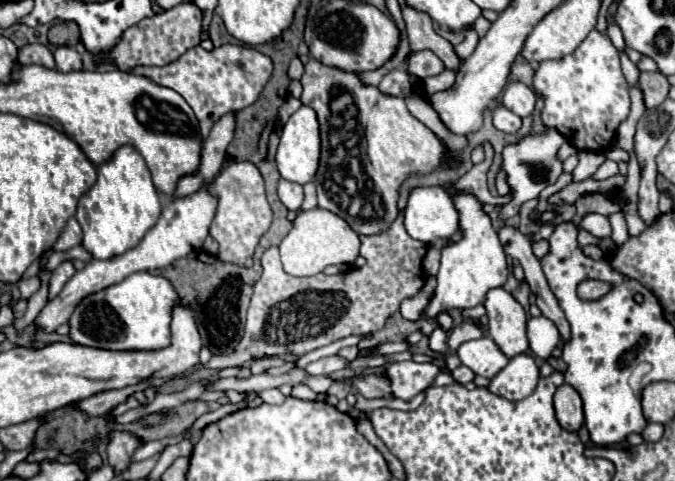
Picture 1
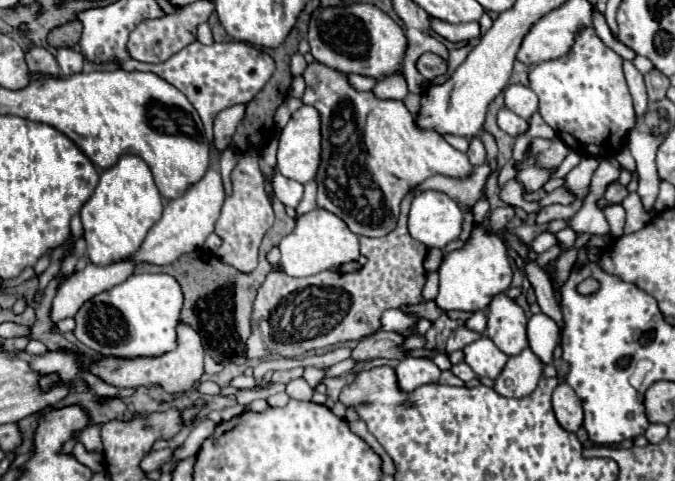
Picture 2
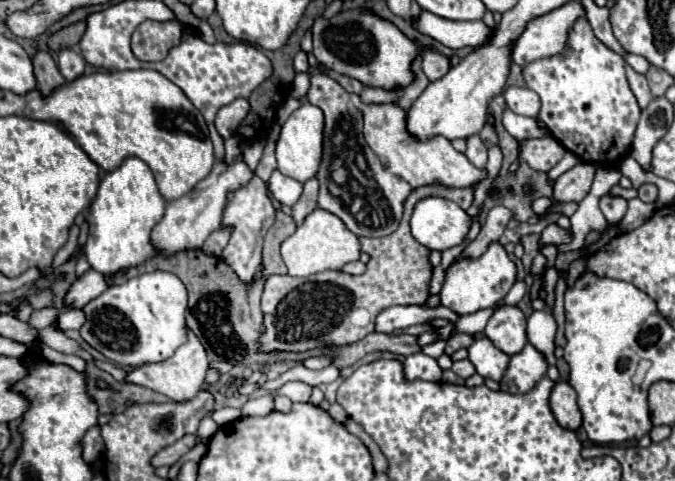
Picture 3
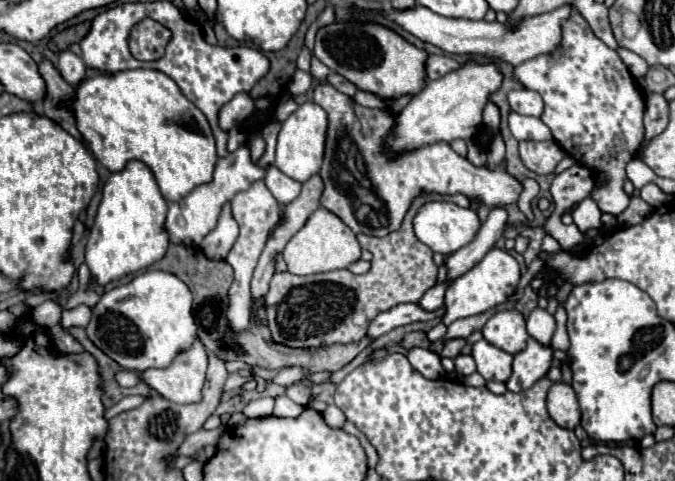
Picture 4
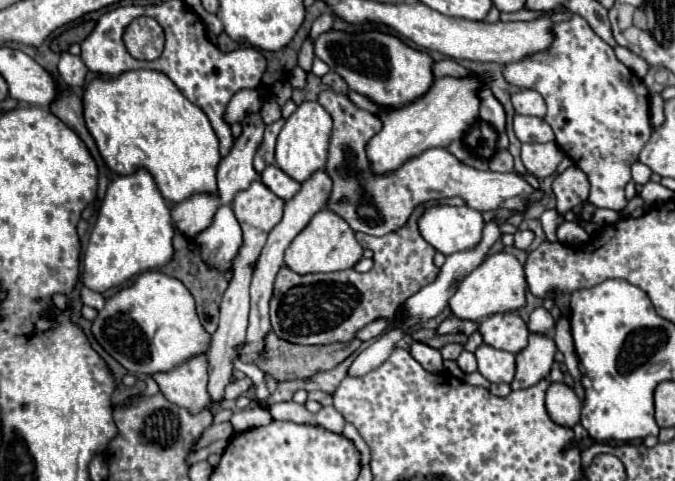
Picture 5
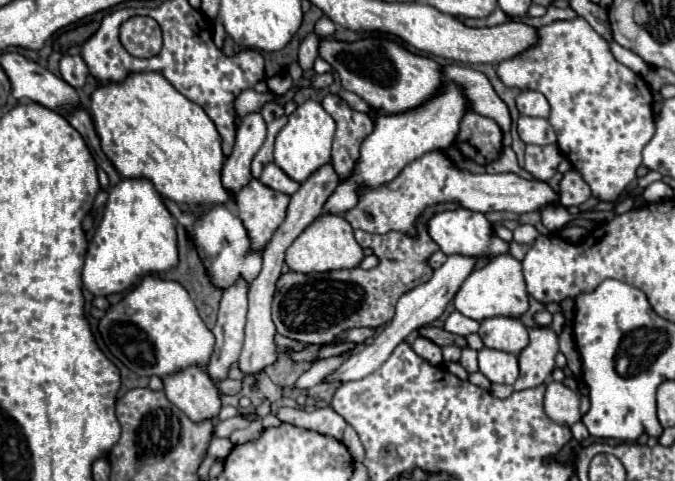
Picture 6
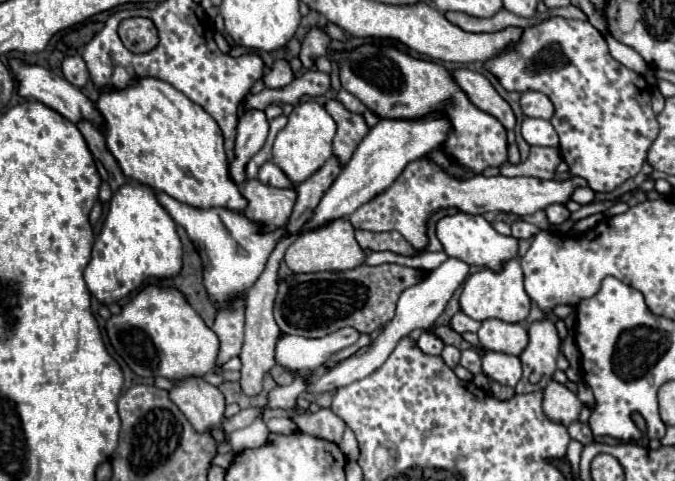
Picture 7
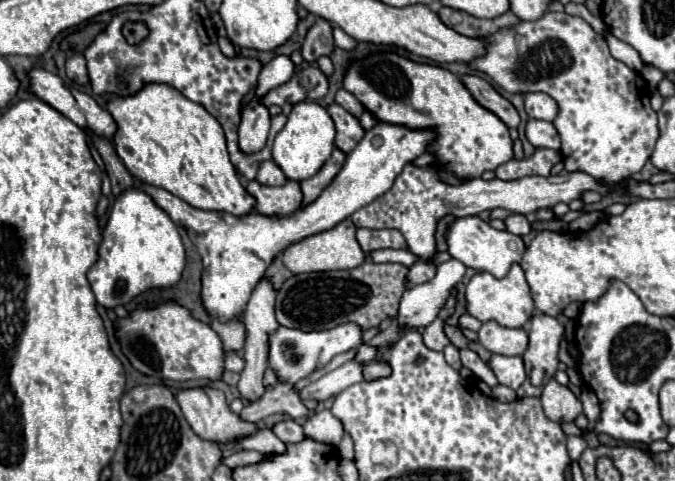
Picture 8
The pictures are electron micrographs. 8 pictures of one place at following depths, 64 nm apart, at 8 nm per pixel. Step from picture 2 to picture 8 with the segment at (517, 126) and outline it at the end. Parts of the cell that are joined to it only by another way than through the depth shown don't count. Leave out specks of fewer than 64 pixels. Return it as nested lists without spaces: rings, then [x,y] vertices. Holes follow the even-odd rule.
[[[528,120],[526,124],[526,138],[536,148],[552,148],[560,150],[560,136],[552,122],[546,120]]]

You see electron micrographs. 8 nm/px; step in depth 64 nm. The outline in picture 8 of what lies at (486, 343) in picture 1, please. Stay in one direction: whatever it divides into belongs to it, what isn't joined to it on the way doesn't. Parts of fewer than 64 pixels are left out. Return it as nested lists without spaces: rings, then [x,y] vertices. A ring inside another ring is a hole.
[[[494,354],[490,358],[488,366],[494,370],[500,384],[510,386],[514,390],[518,390],[522,386],[522,382],[528,378],[526,370],[524,370],[524,360],[520,356],[498,356],[498,354]]]

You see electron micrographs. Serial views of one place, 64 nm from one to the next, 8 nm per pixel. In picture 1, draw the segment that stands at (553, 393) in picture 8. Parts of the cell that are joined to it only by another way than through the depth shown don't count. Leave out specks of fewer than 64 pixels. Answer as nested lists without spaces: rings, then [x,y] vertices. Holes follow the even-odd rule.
[[[562,384],[554,394],[554,410],[560,426],[568,432],[578,432],[584,424],[584,412],[582,412],[582,400],[580,394],[568,386]]]

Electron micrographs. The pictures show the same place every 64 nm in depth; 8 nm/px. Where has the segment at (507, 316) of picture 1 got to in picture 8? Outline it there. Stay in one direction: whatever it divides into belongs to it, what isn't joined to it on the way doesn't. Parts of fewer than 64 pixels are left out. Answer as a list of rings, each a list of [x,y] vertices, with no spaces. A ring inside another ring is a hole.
[[[484,322],[478,336],[478,342],[492,354],[520,356],[528,348],[528,334],[522,328],[504,328],[496,322]]]

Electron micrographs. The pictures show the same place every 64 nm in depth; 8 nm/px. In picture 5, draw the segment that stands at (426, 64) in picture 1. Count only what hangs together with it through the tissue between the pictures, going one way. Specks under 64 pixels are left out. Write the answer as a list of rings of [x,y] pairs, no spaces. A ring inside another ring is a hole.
[[[442,60],[442,62],[436,62],[434,64],[434,78],[444,78],[444,76],[452,76],[452,78],[466,78],[470,76],[472,72],[466,70],[464,66],[460,66],[456,60]]]

